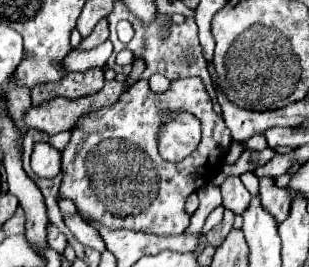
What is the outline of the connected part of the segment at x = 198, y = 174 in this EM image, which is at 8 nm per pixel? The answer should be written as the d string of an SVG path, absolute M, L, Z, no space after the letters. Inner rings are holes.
M137 80L113 106L79 118L73 138L63 152L61 194L73 200L83 216L91 216L91 220L109 228L129 228L161 236L183 234L191 220L185 210L187 198L219 172L215 168L223 164L223 150L231 142L231 132L223 118L213 112L203 80L175 80L165 94L155 94L147 80ZM167 112L191 112L203 124L199 148L181 162L167 162L157 152L159 124L167 120Z

